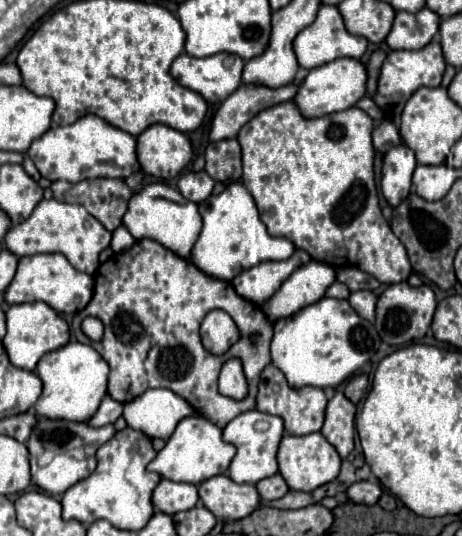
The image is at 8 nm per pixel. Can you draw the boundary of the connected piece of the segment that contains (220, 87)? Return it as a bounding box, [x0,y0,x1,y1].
[170,52,244,104]

